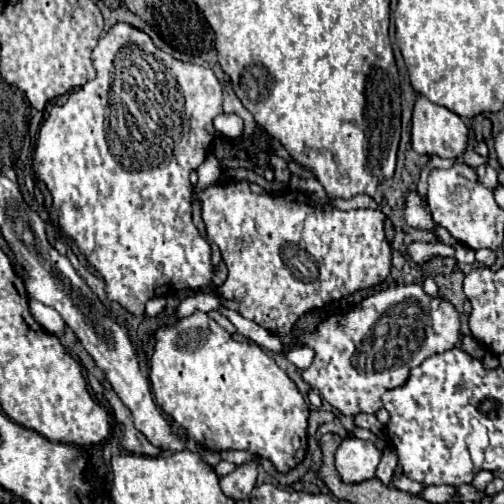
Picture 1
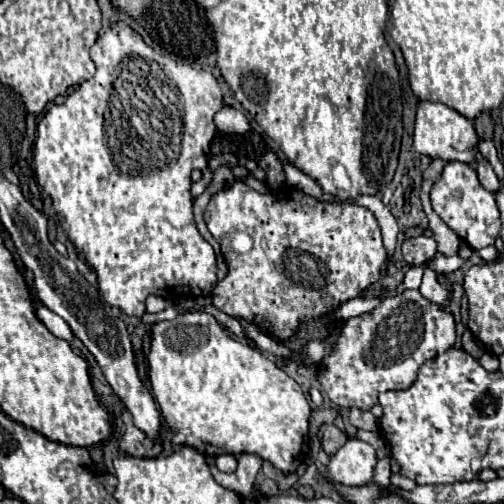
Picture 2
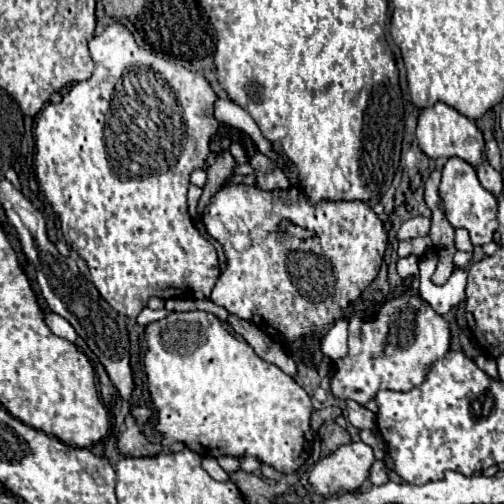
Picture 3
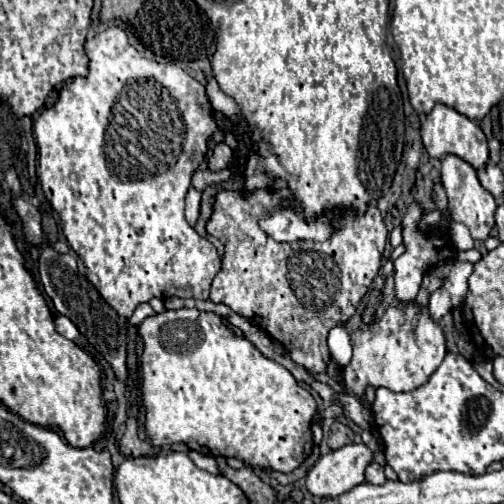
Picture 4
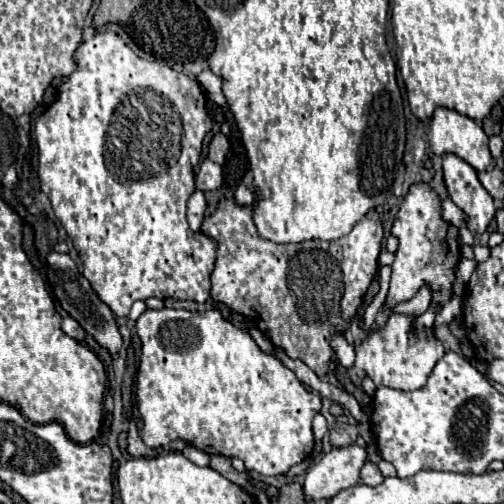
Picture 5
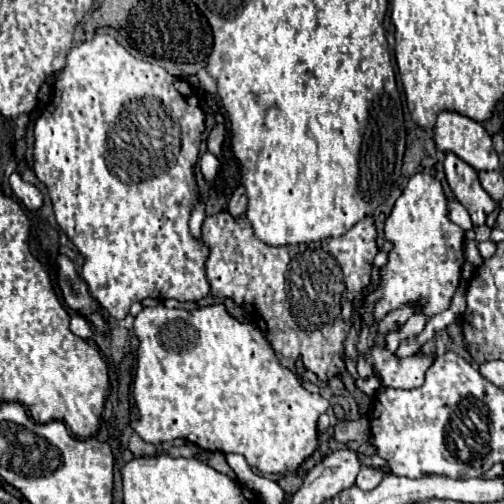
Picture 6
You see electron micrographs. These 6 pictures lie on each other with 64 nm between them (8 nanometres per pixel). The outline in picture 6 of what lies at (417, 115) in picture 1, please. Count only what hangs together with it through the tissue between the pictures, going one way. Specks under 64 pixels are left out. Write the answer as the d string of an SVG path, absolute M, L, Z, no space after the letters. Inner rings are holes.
M440 112L434 124L434 142L440 152L454 152L476 170L498 170L498 154L492 150L492 140L480 122L458 112Z

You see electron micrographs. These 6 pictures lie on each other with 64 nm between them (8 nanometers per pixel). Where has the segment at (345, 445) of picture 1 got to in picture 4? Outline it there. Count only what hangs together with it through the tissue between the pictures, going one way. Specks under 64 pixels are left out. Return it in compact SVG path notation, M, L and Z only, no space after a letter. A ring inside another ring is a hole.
M346 444L322 456L306 476L306 488L314 496L340 496L364 482L372 452L366 444Z

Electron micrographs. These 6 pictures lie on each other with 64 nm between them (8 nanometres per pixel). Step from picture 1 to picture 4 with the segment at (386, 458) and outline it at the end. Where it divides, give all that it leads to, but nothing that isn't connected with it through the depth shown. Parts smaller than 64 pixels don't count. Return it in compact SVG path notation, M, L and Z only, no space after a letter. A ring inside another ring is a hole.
M370 462L366 468L366 482L370 484L384 484L386 476L384 476L384 468L378 462Z

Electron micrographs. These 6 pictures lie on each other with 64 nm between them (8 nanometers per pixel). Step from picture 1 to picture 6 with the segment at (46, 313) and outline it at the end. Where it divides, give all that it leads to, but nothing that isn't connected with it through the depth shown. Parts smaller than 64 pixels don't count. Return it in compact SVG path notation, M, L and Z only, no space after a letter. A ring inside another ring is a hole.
M72 316L70 318L70 332L72 334L76 334L78 338L90 338L90 334L92 334L92 328L90 328L90 324L82 318L82 316Z

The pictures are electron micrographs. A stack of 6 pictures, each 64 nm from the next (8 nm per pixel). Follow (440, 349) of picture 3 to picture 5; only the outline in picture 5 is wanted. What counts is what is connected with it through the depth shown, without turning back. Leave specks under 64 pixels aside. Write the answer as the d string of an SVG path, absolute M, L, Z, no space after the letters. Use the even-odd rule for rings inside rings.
M390 314L382 328L372 330L360 344L356 344L356 362L348 370L348 376L354 386L360 386L364 376L368 376L376 386L418 390L428 382L428 376L440 356L444 356L444 346L434 336L434 328L414 328L414 316Z

